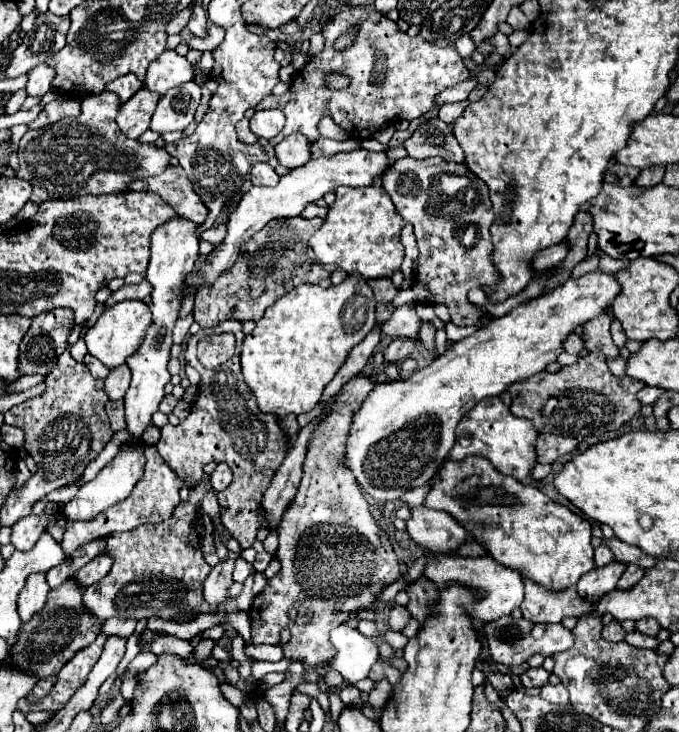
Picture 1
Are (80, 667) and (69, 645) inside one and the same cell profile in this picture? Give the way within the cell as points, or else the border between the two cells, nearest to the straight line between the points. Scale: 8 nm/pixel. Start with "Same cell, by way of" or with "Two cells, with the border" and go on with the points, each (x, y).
Two cells, with the border (56, 677), (65, 667), (65, 664), (79, 650), (85, 649), (85, 646), (89, 646), (89, 644), (96, 640)

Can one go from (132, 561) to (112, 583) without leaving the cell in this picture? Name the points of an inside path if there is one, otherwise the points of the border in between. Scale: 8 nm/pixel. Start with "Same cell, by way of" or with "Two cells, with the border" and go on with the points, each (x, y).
Same cell, by way of (118, 569)

